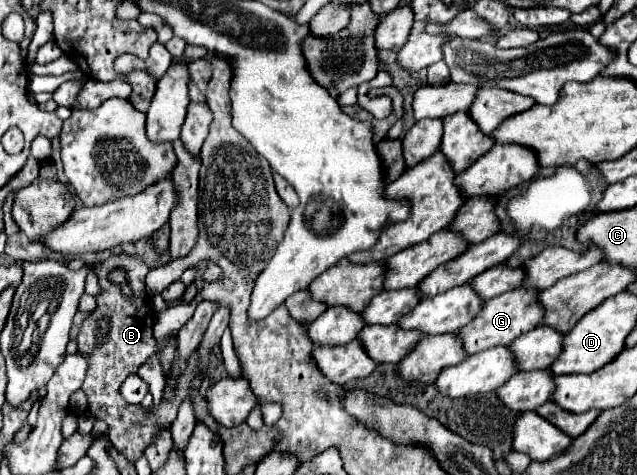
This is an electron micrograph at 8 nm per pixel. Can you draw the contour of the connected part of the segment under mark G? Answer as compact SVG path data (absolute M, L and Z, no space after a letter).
M515 288L511 292L485 300L479 314L457 332L457 336L463 342L463 350L471 356L475 352L481 352L481 350L493 348L493 346L509 346L515 338L519 338L521 334L539 326L539 322L543 318L543 308L535 302L535 292L537 290Z

